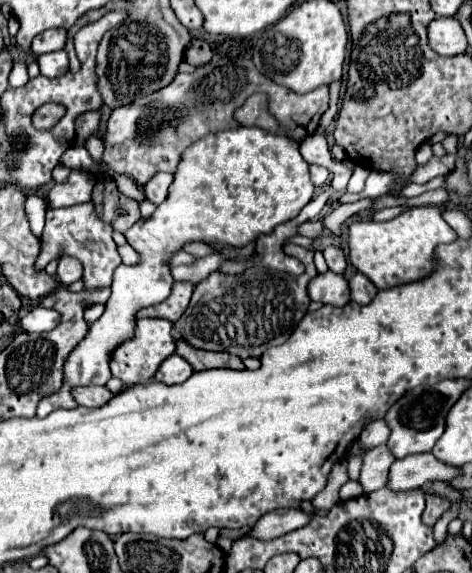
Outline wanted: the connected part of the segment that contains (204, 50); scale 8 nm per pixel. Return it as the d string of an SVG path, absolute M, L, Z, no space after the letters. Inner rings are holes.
M192 39L190 45L186 47L186 53L184 53L184 61L198 67L198 65L204 65L206 61L212 59L212 49L210 45L204 41L204 39Z

